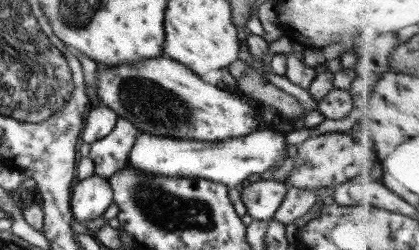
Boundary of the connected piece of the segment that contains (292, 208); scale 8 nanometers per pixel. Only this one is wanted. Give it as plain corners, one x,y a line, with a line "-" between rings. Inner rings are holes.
288,187
281,205
271,220
287,226
293,220
301,218
315,204
316,198
315,191

